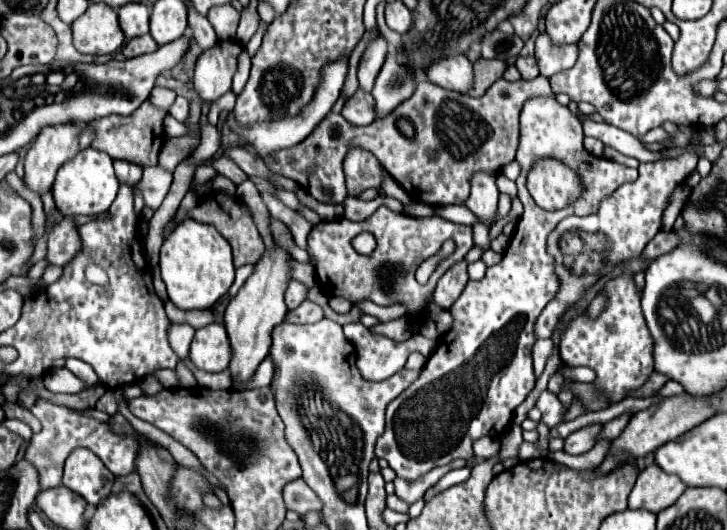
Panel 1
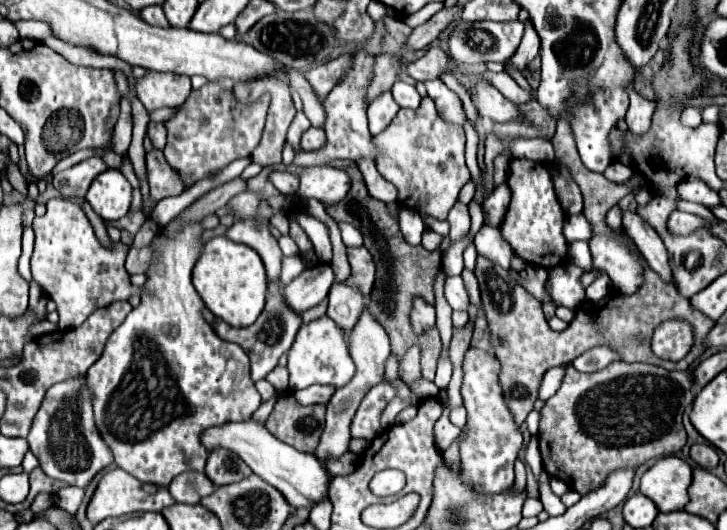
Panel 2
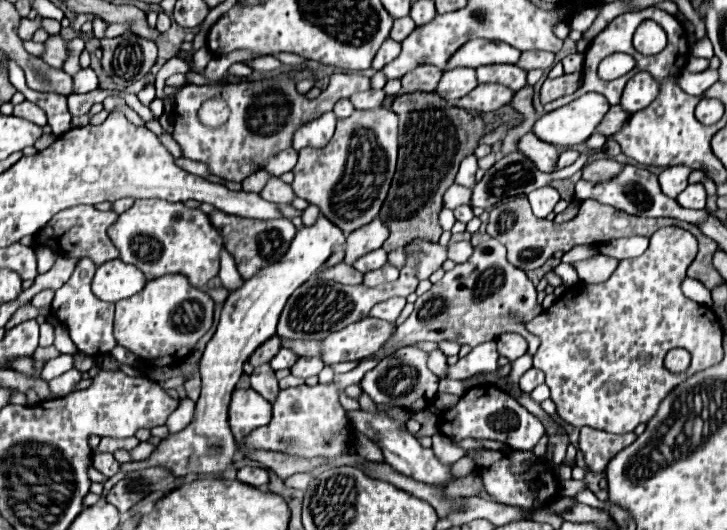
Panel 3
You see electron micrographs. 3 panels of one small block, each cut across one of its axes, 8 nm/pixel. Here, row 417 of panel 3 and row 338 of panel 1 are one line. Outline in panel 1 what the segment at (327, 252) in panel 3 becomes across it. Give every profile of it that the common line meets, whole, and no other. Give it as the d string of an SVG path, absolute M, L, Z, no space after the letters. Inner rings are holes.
M214 322L196 330L190 346L190 360L206 372L226 370L230 362L230 344L226 328Z

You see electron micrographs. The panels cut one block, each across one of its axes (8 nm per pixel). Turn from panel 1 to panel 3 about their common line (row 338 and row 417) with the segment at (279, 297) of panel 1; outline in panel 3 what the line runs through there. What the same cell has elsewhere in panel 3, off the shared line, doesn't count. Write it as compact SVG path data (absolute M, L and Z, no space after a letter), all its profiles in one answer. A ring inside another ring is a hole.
M252 388L234 390L230 402L230 428L236 440L244 440L250 432L270 422L272 404Z

